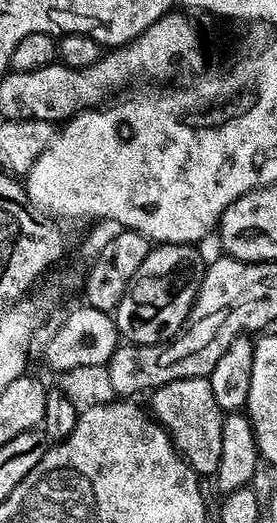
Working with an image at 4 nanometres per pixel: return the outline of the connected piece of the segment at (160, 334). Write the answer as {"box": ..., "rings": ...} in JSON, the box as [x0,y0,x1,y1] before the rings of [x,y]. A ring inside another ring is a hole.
{"box":[114,243,205,345],"rings":[[[160,243],[149,248],[142,267],[138,267],[126,295],[122,295],[122,303],[114,311],[117,334],[134,345],[162,345],[171,341],[186,323],[200,294],[205,268],[192,245]]]}

